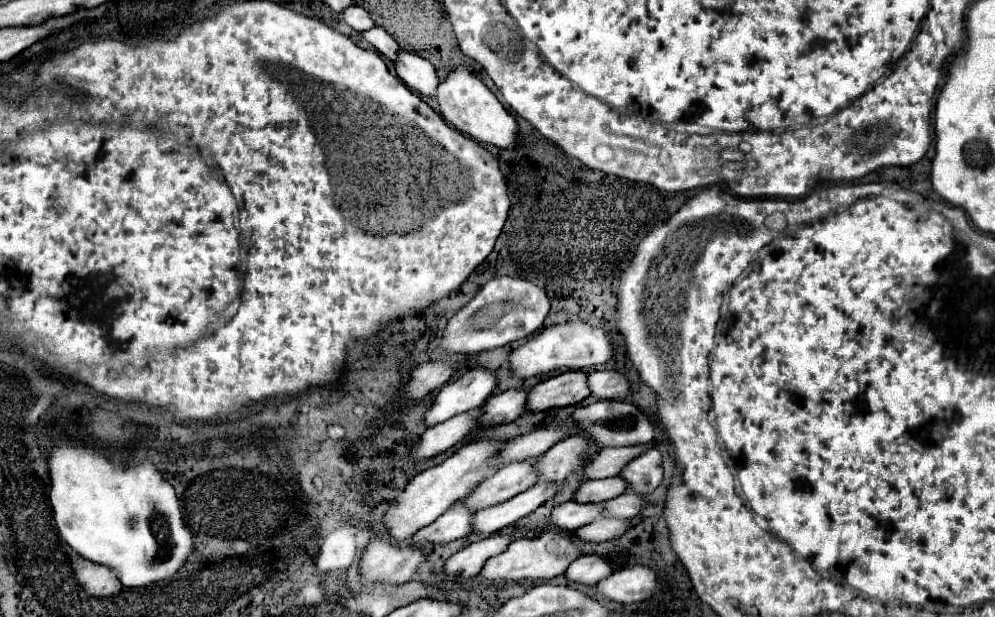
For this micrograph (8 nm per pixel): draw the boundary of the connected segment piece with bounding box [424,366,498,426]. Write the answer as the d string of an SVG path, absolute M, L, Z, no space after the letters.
M484 366L470 368L458 380L448 382L440 388L434 404L426 412L426 426L436 426L438 422L444 422L456 414L482 406L496 384L498 376L494 370L488 370Z

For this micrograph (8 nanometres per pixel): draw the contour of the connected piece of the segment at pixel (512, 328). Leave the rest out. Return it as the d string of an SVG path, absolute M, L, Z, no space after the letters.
M494 278L482 286L482 290L448 322L442 338L442 348L454 354L478 354L482 350L492 350L498 346L512 344L534 334L542 328L548 316L550 300L544 290L526 280L516 278Z

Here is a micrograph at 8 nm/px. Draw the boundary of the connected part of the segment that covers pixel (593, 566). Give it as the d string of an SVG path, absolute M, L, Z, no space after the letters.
M586 554L568 566L566 578L580 584L598 584L600 580L608 578L614 572L616 572L616 566L608 558L598 554Z

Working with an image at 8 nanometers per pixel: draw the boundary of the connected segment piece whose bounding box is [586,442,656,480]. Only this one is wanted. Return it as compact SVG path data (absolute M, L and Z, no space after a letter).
M648 442L642 446L626 446L626 448L602 448L594 460L586 466L586 478L608 478L618 476L620 470L632 460L638 458L642 452L648 452L654 448L656 442Z

